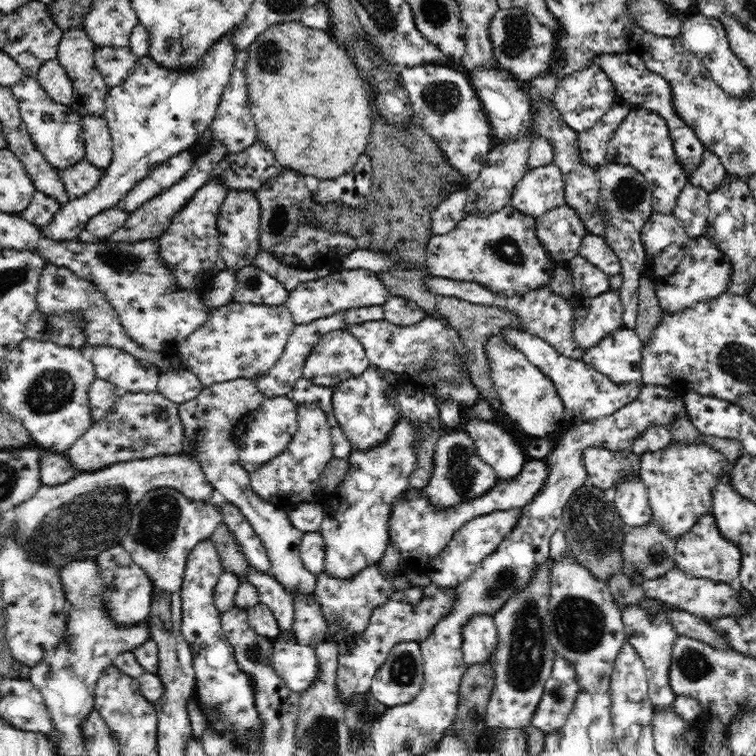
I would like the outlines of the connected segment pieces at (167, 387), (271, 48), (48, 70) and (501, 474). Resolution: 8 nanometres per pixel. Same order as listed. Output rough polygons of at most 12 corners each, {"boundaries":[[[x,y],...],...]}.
{"boundaries":[[[188,369],[159,373],[157,391],[178,405],[204,386]],[[325,29],[247,48],[257,139],[336,180],[373,127],[359,68]],[[58,59],[47,60],[35,75],[58,104],[70,105],[74,83]],[[462,408],[462,429],[505,482],[528,461],[523,446],[494,421]]]}

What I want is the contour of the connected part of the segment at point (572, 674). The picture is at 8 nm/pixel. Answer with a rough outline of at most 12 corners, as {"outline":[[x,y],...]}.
{"outline":[[556,658],[532,726],[553,735],[580,689],[574,666]]}

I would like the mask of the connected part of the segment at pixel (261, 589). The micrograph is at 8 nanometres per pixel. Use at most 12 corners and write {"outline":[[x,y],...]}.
{"outline":[[251,568],[259,602],[270,607],[281,629],[292,639],[295,600],[272,575]]}

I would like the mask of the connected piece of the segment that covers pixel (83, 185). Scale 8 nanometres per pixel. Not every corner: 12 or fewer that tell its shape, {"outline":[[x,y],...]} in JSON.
{"outline":[[86,160],[59,172],[70,200],[100,184],[103,172]]}

